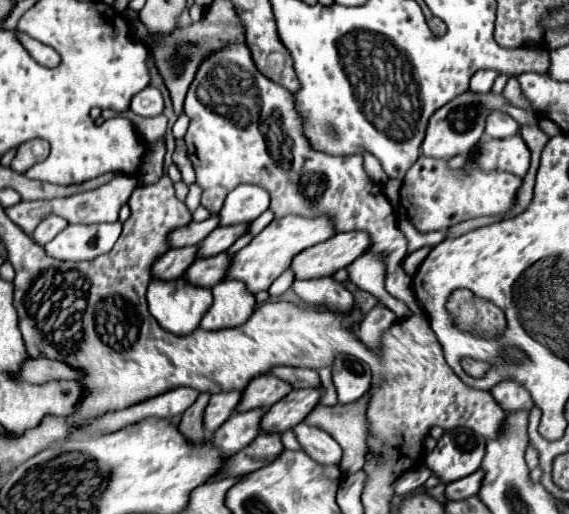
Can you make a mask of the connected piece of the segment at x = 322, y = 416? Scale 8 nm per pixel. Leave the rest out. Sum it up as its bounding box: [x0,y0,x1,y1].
[305,395,367,475]

